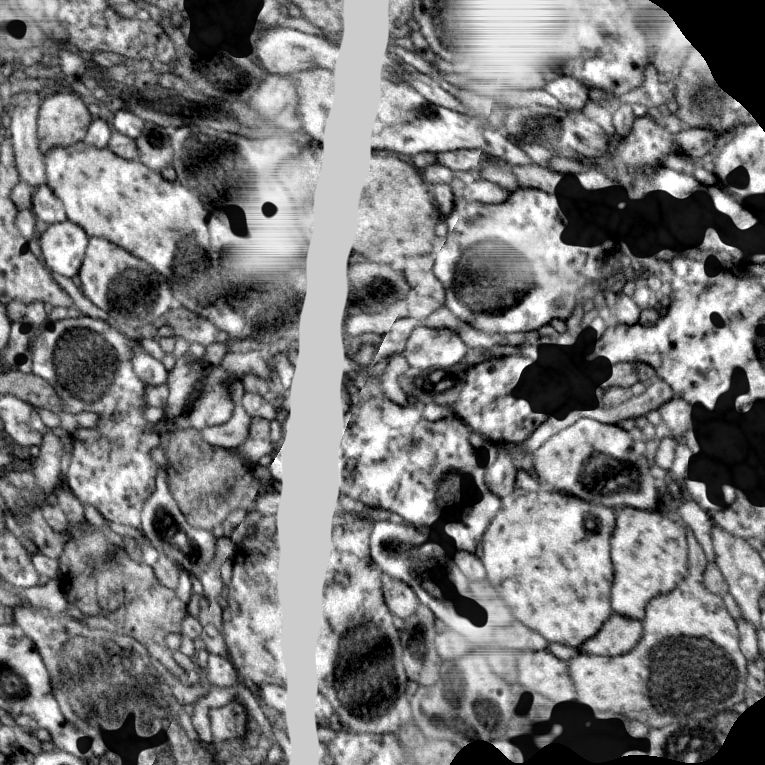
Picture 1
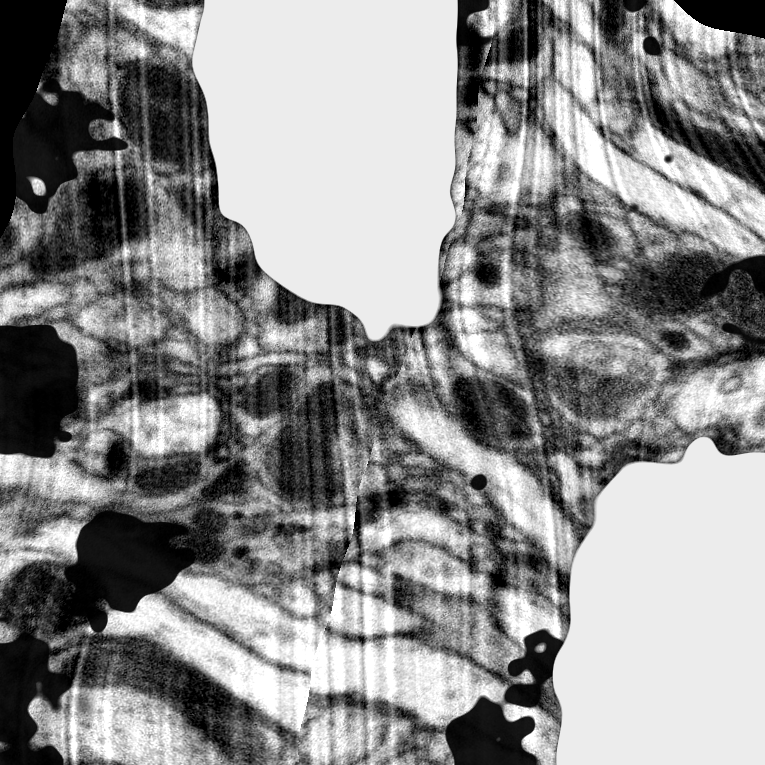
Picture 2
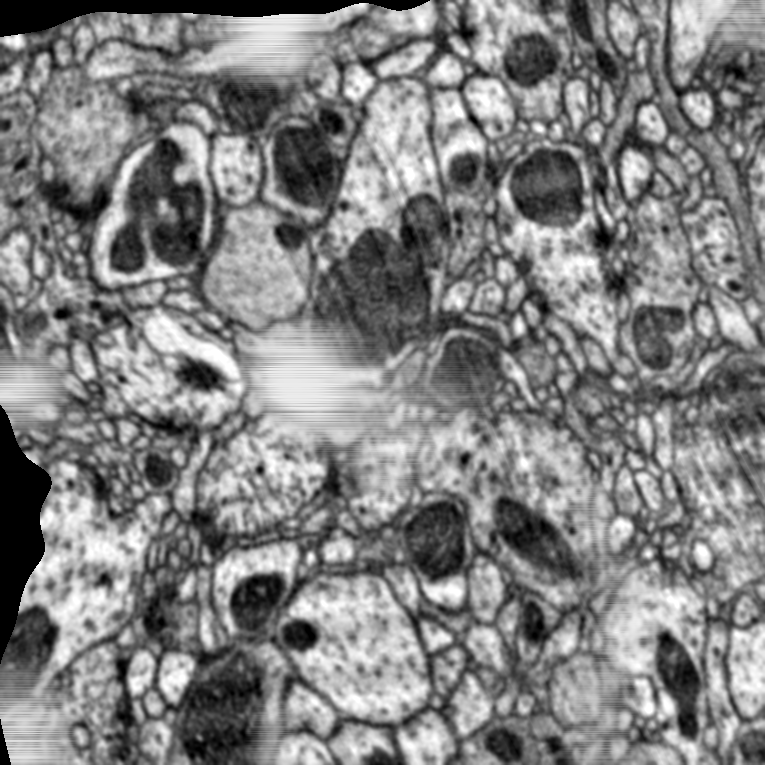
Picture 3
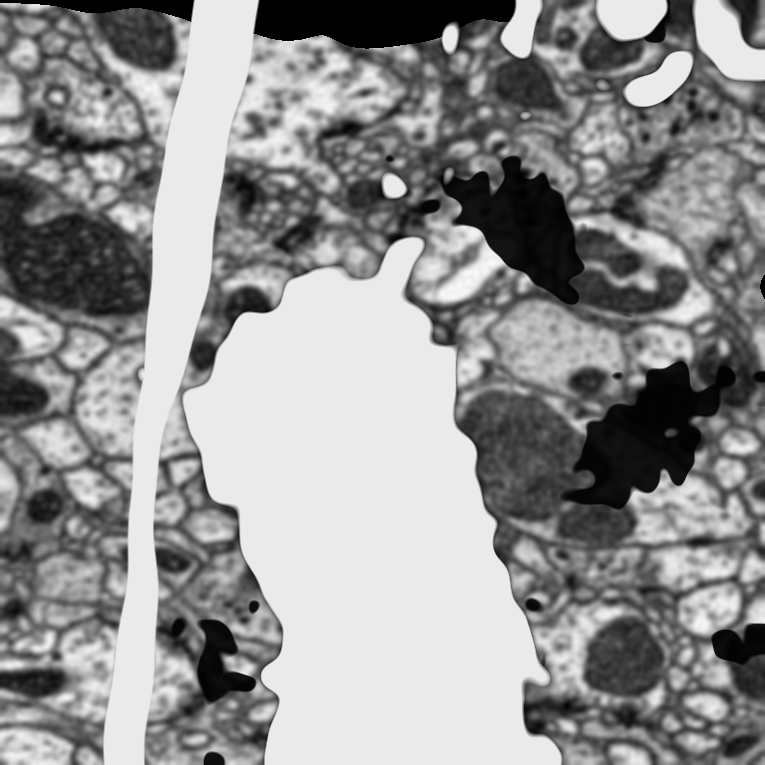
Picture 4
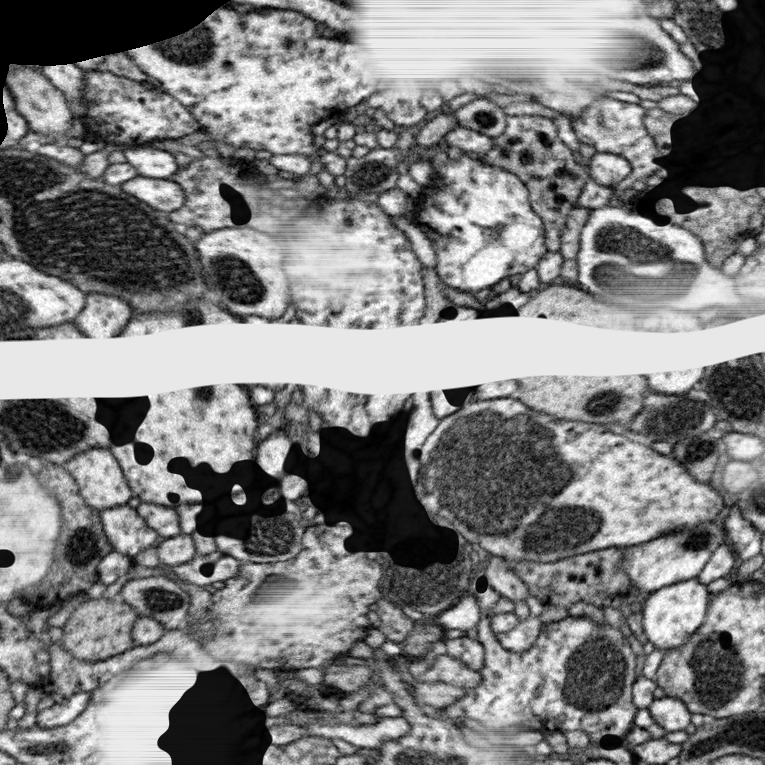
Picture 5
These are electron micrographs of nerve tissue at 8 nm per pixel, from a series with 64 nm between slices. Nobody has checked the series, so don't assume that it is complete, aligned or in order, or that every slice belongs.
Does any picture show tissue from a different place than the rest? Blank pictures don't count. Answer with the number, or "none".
2

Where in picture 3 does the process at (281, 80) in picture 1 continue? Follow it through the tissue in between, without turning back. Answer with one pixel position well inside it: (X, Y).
(237, 167)

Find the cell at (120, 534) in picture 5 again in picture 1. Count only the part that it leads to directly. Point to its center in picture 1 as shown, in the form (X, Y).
(540, 671)

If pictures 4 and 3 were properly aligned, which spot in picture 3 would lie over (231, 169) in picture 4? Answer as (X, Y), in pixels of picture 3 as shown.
(140, 599)

